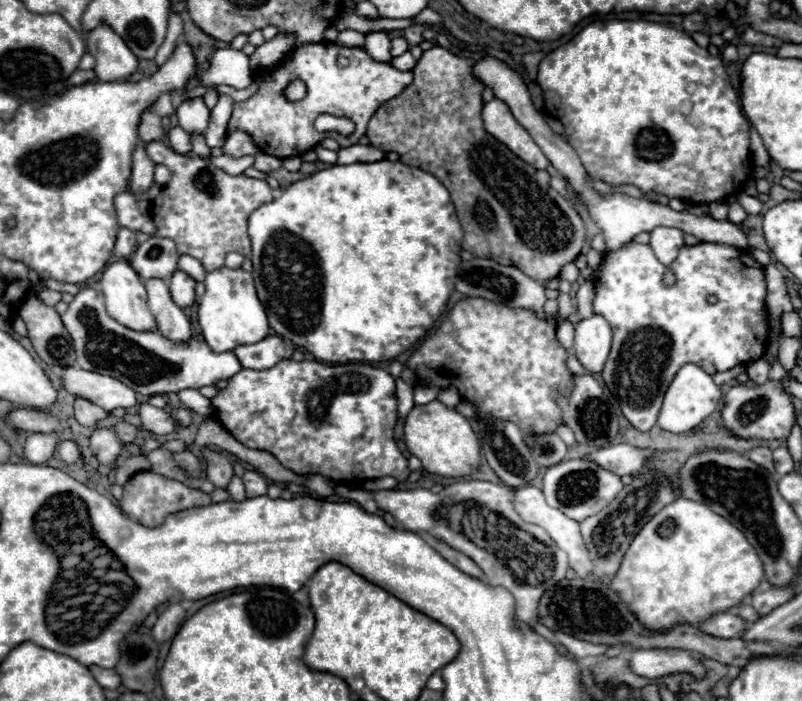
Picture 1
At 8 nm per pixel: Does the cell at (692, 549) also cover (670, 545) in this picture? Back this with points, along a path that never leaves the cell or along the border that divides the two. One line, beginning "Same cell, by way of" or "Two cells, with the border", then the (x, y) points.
Same cell, by way of (671, 548)

